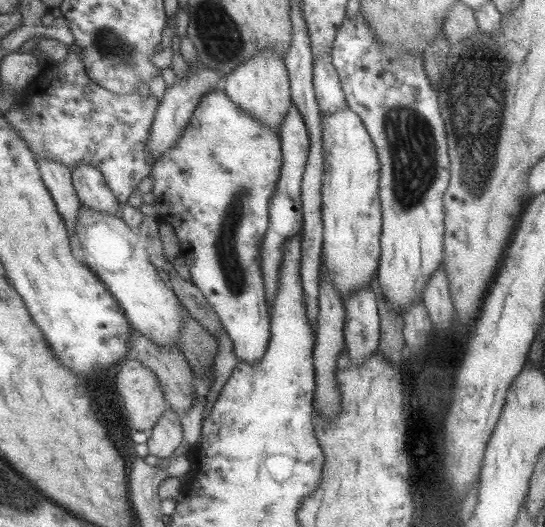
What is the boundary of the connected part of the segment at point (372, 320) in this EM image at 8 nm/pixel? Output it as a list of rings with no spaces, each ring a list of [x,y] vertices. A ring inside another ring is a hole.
[[[365,286],[345,301],[344,340],[352,364],[360,366],[379,348],[381,316],[376,293]]]

